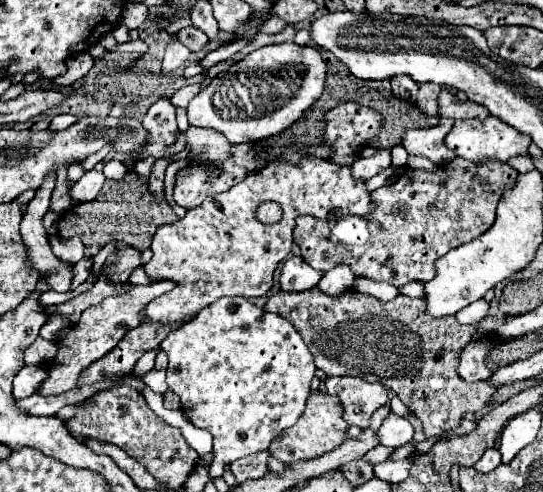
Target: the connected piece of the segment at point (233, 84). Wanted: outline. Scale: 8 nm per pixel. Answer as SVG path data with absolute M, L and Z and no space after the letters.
M283 42L257 48L235 62L227 72L217 74L211 84L189 102L189 124L215 128L223 132L229 142L257 142L275 136L311 108L325 88L325 76L327 64L313 46Z

